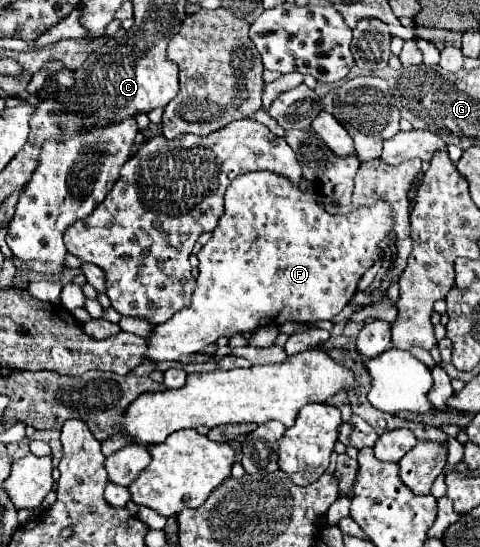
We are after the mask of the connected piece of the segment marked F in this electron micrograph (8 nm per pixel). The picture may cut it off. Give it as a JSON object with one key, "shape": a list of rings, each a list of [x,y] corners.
{"shape":[[[256,170],[236,176],[226,190],[226,210],[218,220],[208,244],[198,252],[198,284],[190,306],[172,320],[158,324],[148,336],[148,356],[154,362],[180,360],[212,346],[218,338],[240,332],[254,332],[260,326],[280,326],[284,322],[332,320],[350,302],[362,274],[384,256],[378,246],[394,228],[392,206],[376,198],[372,206],[354,208],[348,214],[332,216],[300,184],[268,170]]]}

